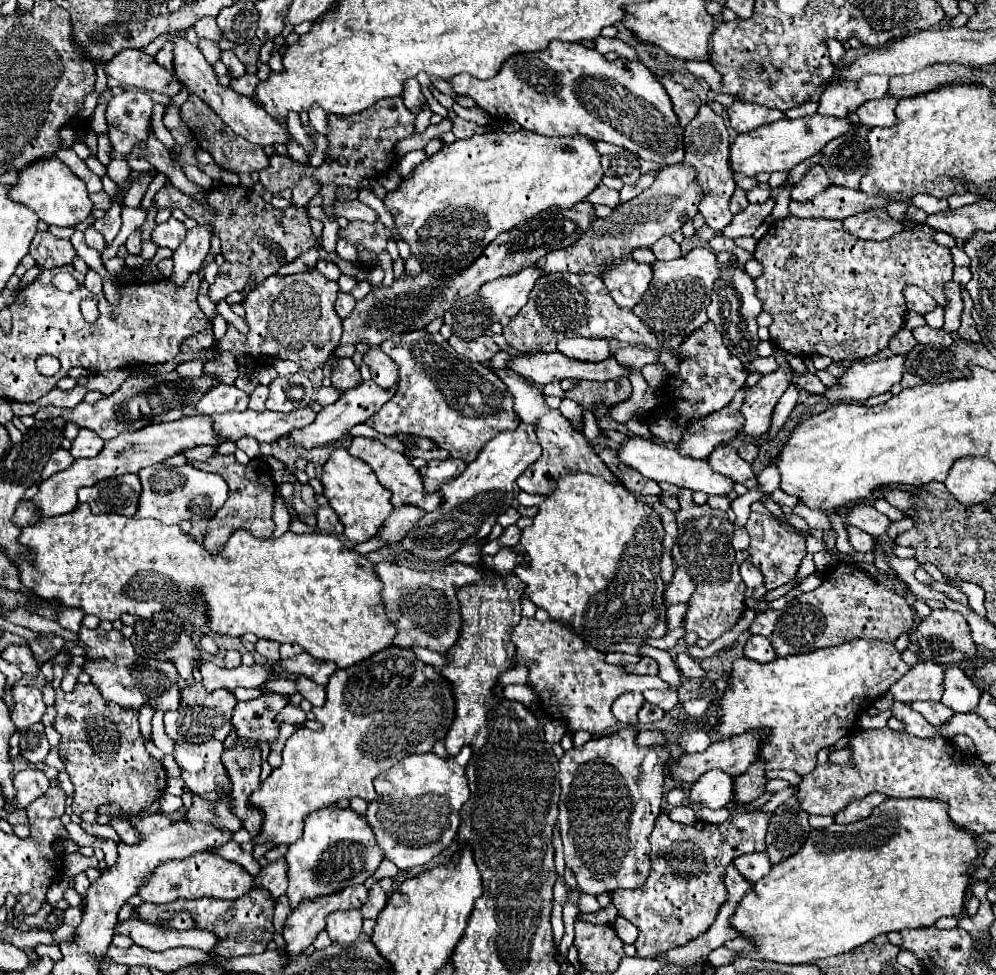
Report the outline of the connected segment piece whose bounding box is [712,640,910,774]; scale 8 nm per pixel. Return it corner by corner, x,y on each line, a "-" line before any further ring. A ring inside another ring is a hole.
854,640
834,648
818,648
808,654
794,654
786,658
776,658
774,662
754,662
746,656
736,658
732,664
732,684
718,702
718,726
712,728
712,740
726,740
738,734
766,730
768,738
760,746
758,758
764,762
766,770
788,768
798,774
808,774
816,766
816,754
820,748
838,742
856,728
858,714
868,710
880,696
890,690
890,686
910,670
908,664
900,660
900,652
890,642
882,640

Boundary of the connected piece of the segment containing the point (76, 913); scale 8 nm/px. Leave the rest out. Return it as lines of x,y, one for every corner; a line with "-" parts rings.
66,908
64,910
64,914
62,914
62,920
68,924
68,926
72,926
72,928
76,928
78,924
80,924
80,918
82,918
82,910
80,908

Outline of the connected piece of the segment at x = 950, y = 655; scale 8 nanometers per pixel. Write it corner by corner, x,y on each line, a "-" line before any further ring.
932,610
916,628
922,658
936,664
958,664
976,658
976,644
962,614
952,610

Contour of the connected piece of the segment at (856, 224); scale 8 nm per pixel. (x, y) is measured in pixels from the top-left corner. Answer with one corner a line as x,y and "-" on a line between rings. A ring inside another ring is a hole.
868,210
842,220
846,230
862,240
886,240
904,230
902,222
888,216
886,210

